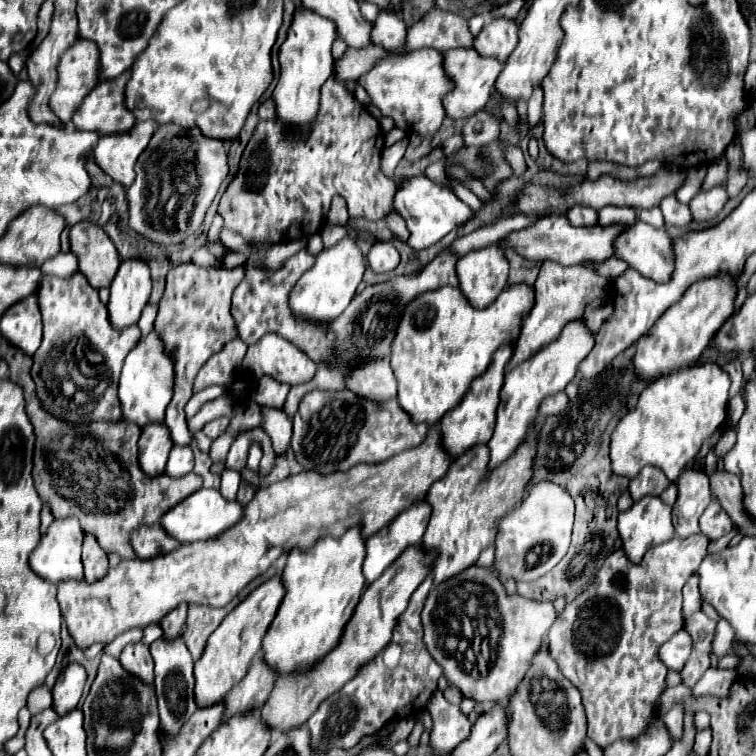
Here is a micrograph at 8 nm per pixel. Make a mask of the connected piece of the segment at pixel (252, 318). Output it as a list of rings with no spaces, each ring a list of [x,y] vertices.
[[[307,248],[299,250],[295,256],[283,262],[281,268],[269,272],[267,268],[259,264],[247,264],[245,266],[245,278],[243,282],[235,288],[233,294],[233,306],[231,306],[231,316],[235,318],[235,328],[237,336],[247,344],[259,342],[265,334],[273,332],[291,344],[295,344],[299,350],[303,350],[315,364],[323,362],[327,354],[331,354],[331,330],[327,326],[315,326],[315,322],[303,322],[291,308],[289,308],[289,292],[293,290],[295,282],[313,266],[315,258],[307,252]]]

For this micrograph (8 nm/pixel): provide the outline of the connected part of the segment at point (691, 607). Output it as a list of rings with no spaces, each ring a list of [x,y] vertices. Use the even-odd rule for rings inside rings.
[[[694,573],[682,589],[683,595],[683,618],[684,621],[701,609],[701,594],[699,591],[699,576]]]

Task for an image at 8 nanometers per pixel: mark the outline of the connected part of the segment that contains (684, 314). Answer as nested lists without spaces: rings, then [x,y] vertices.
[[[719,274],[715,278],[703,278],[693,284],[683,298],[673,304],[647,336],[639,338],[635,350],[635,370],[639,378],[659,378],[665,372],[675,368],[691,366],[699,360],[701,352],[711,344],[711,338],[719,332],[723,320],[727,320],[735,312],[735,296],[737,296],[737,280],[729,274]]]

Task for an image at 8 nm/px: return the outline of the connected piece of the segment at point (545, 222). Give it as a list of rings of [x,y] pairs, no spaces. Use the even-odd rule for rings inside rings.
[[[549,214],[525,230],[513,232],[509,238],[501,240],[499,246],[511,246],[511,248],[515,248],[517,254],[521,254],[523,258],[529,258],[529,260],[539,260],[539,262],[551,260],[561,266],[577,266],[577,264],[585,264],[585,262],[605,262],[607,258],[611,258],[615,252],[615,248],[613,248],[615,236],[619,236],[625,228],[627,228],[627,224],[611,224],[611,226],[595,224],[595,226],[575,228],[567,222],[567,218],[563,214]]]

